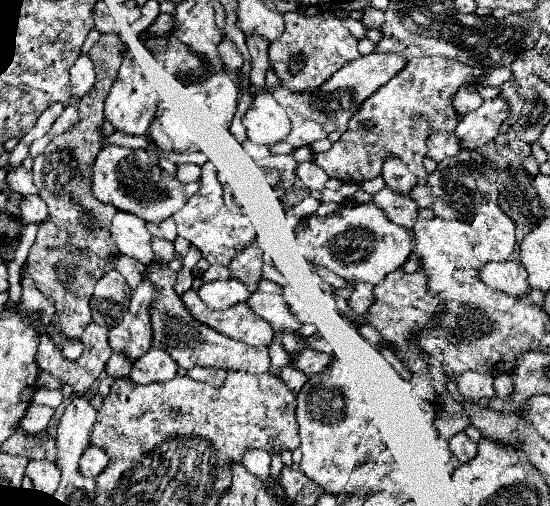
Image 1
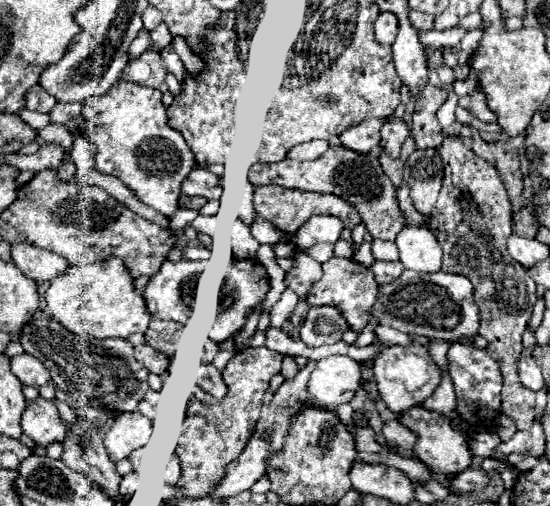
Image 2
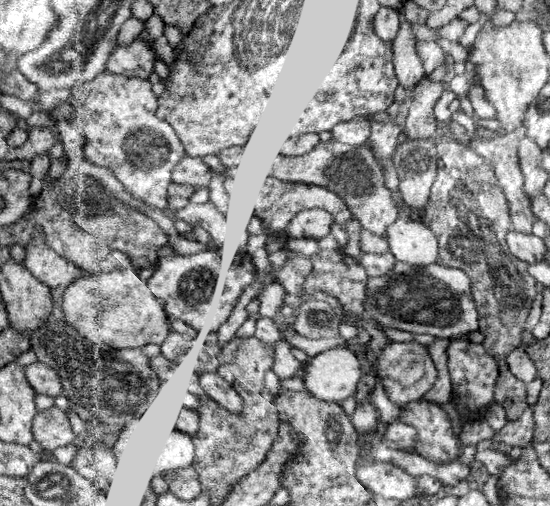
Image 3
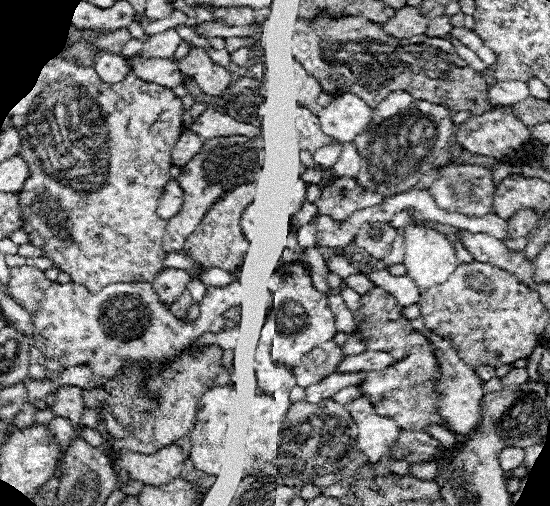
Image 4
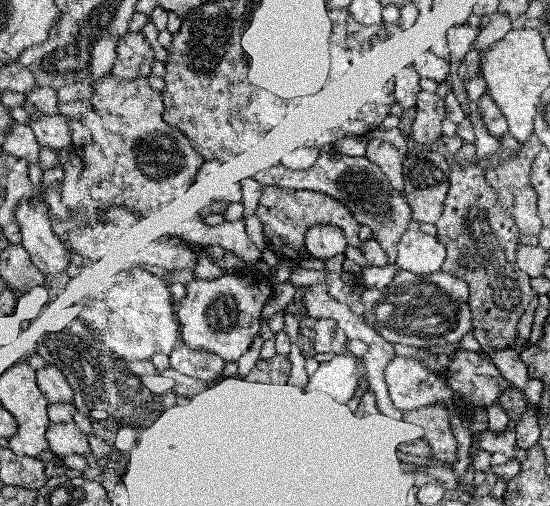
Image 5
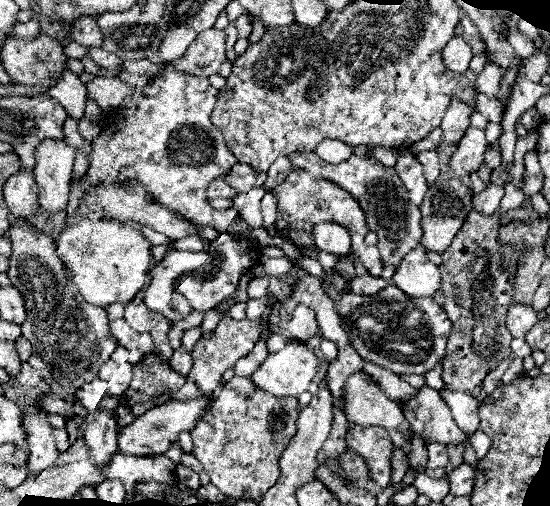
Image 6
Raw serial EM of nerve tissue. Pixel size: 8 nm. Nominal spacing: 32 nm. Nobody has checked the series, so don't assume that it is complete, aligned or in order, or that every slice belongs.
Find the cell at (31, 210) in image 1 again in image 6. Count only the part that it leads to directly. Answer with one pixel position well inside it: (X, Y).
(521, 319)

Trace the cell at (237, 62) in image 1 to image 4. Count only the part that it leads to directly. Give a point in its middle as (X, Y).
(521, 225)

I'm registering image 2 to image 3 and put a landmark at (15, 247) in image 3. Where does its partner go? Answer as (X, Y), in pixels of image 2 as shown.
(0, 238)

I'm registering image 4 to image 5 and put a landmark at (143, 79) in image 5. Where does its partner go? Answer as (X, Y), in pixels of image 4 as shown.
(51, 290)

